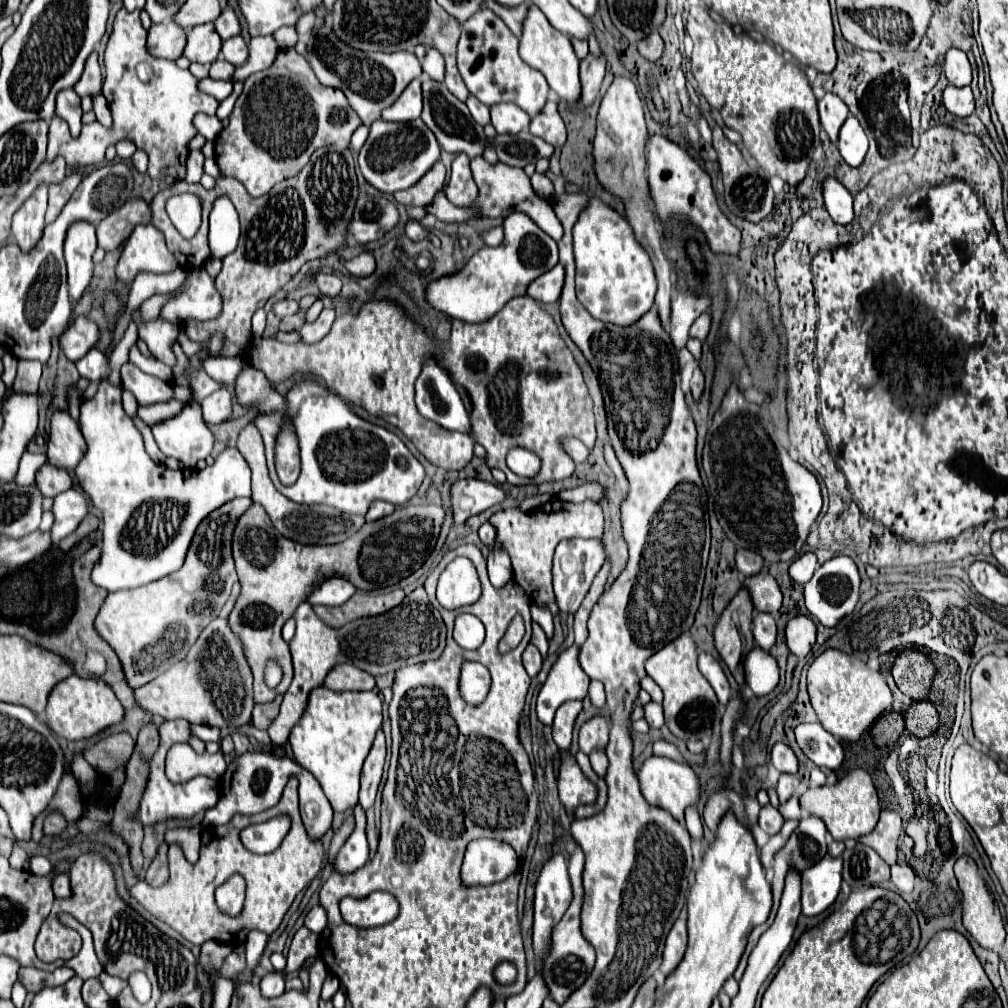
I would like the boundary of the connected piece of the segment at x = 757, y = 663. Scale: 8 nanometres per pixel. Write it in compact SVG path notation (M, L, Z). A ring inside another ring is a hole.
M755 647L747 657L745 657L745 681L751 687L755 695L767 695L779 685L779 665L777 659Z

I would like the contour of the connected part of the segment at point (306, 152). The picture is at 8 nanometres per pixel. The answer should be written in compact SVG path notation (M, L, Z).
M281 49L271 69L245 79L229 125L215 141L215 159L219 169L241 181L251 197L261 197L269 193L275 183L299 173L319 147L335 143L347 145L359 125L361 119L351 105L347 105L341 89L321 85L305 57L295 49Z

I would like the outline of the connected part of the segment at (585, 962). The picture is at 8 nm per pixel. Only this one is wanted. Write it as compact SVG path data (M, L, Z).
M577 847L575 855L569 859L569 877L571 877L571 885L573 885L573 901L571 907L567 909L565 917L555 925L553 929L553 951L551 955L545 959L543 965L543 977L547 981L547 987L551 991L551 997L561 1005L563 1001L567 1001L567 997L573 993L573 989L579 989L587 977L591 975L593 967L595 967L595 949L593 945L587 943L587 939L583 937L581 931L581 907L583 907L583 853Z

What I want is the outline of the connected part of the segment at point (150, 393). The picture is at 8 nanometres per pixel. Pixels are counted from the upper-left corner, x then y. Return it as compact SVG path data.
M133 363L121 367L121 387L131 391L139 405L153 405L173 399L173 387L153 375L143 373Z

